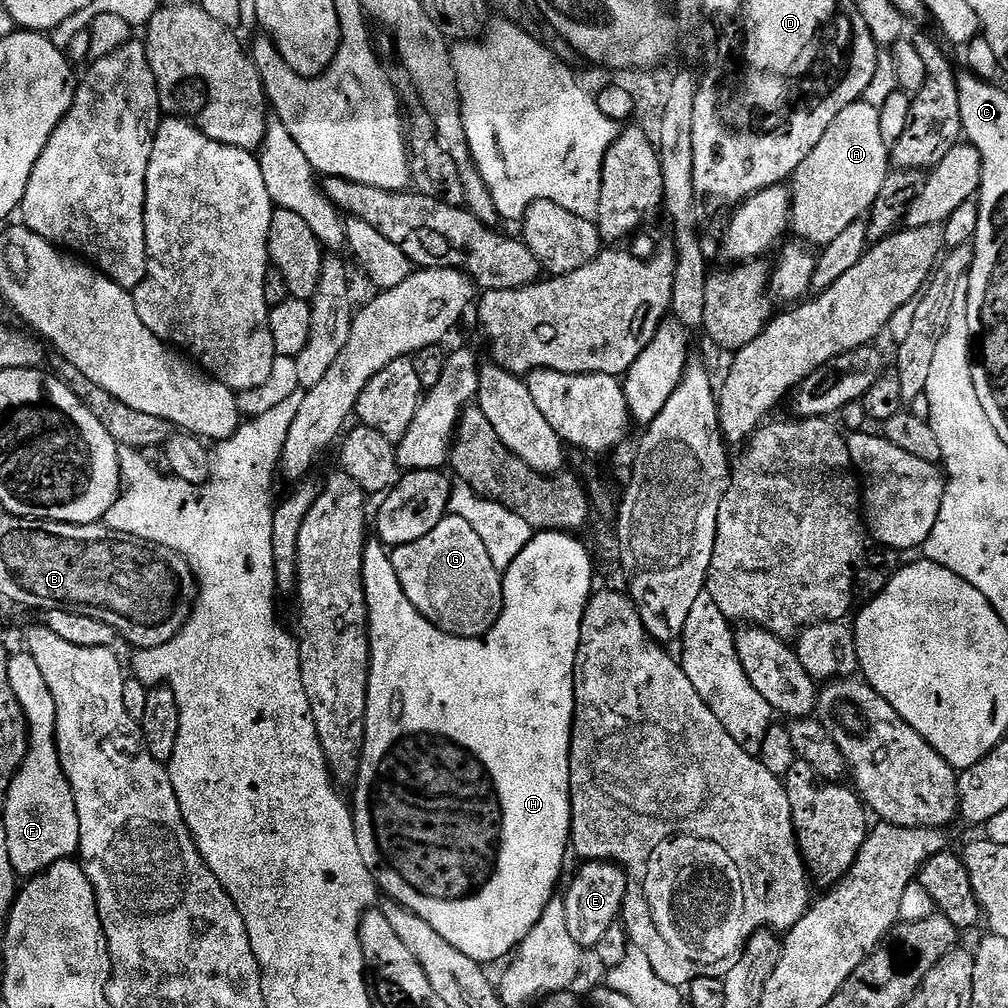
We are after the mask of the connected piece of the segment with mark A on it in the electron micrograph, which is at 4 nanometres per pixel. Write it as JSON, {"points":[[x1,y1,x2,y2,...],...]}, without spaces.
{"points":[[863,102,846,106,846,110,821,131,817,146,790,176,790,232,796,235,793,237,797,241,808,246,834,242,838,234,874,206,878,194,882,194,882,186,886,186,890,171,890,146,882,142,879,121,879,108]]}

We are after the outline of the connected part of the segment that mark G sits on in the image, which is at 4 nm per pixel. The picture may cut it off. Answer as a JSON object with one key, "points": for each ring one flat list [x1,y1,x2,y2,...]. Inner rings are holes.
{"points":[[447,515,426,538,418,538,418,542,403,544,391,549,394,574,398,574,398,582,402,582,402,590,410,602,438,630,451,636,467,636,469,638,483,638,498,622,504,609,504,577,490,562,490,554,486,546,482,546,482,538,475,532,474,526,466,522,461,516]]}

